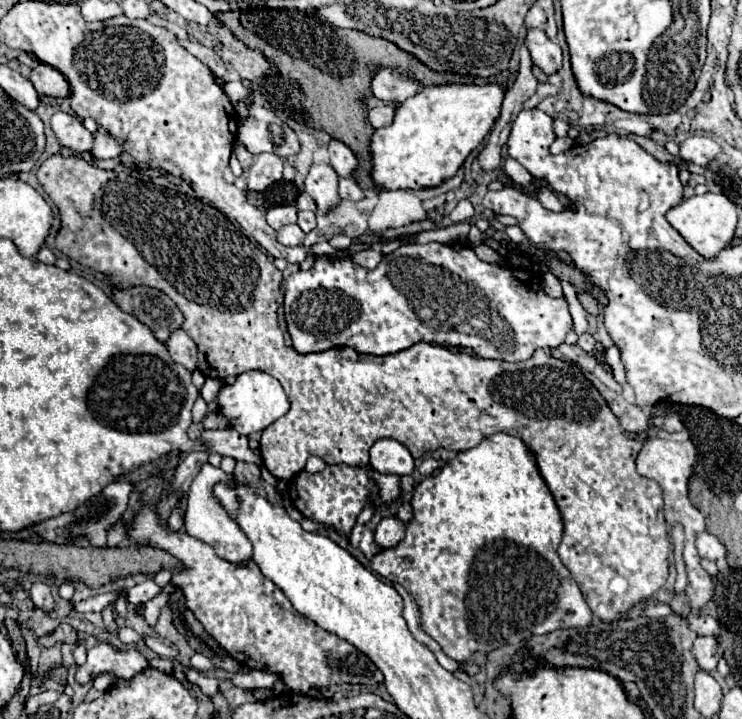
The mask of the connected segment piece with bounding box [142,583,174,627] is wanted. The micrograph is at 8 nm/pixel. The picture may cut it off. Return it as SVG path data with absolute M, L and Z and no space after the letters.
M168 583L166 585L166 589L164 591L160 591L154 599L150 599L148 603L146 603L146 609L144 609L144 619L146 619L146 623L148 623L148 627L154 627L156 625L156 621L158 621L158 615L160 615L160 609L168 603L168 599L170 599L170 595L174 593L174 585L172 583Z

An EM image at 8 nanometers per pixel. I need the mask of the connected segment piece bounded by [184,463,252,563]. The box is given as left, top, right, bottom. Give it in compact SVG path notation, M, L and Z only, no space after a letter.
M204 463L196 475L196 479L190 485L188 491L188 513L184 519L184 527L186 533L190 533L192 537L204 541L210 545L210 541L214 541L214 551L218 557L230 561L230 563L244 563L252 559L252 545L248 541L248 537L242 533L242 529L236 525L236 521L224 511L224 507L212 497L212 485L218 481L226 481L232 479L232 475L224 473L220 467L214 467L210 463Z

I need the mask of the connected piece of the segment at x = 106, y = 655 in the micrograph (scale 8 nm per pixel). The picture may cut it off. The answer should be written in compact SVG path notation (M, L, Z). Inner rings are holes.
M96 643L88 649L88 659L76 671L76 683L86 685L110 673L114 681L130 681L148 667L148 659L138 649L116 649L110 643Z

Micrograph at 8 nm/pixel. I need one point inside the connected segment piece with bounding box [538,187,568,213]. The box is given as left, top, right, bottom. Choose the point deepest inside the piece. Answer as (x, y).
(546, 197)

